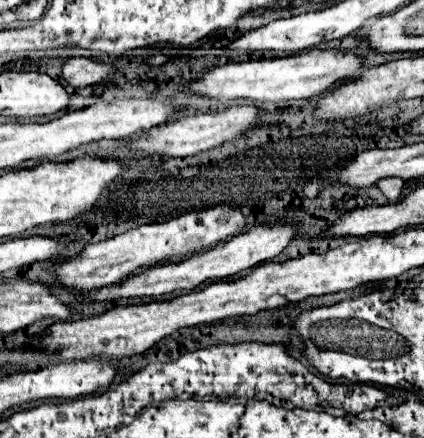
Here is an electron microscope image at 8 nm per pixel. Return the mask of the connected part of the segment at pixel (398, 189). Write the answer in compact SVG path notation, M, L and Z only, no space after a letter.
M388 177L388 179L378 179L374 183L388 199L388 203L396 203L396 201L402 201L404 195L402 195L402 181L396 179L396 177Z

